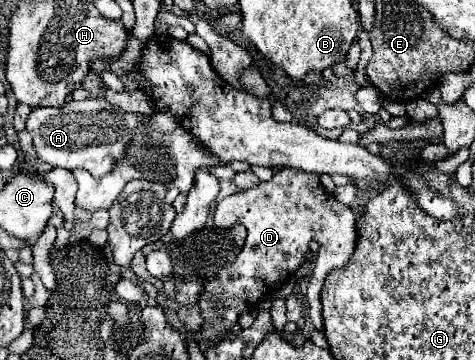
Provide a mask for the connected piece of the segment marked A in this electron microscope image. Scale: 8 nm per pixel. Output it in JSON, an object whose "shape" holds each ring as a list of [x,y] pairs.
{"shape":[[[89,73],[83,79],[83,89],[89,93],[87,99],[69,101],[61,107],[39,107],[29,113],[27,131],[33,137],[35,151],[43,163],[65,169],[81,167],[93,177],[101,177],[107,175],[121,161],[121,157],[125,157],[135,129],[139,129],[143,123],[151,123],[151,127],[161,129],[161,133],[171,133],[177,127],[177,121],[171,115],[155,113],[151,119],[145,119],[143,115],[127,113],[111,105],[103,95],[105,83],[95,73]]]}

